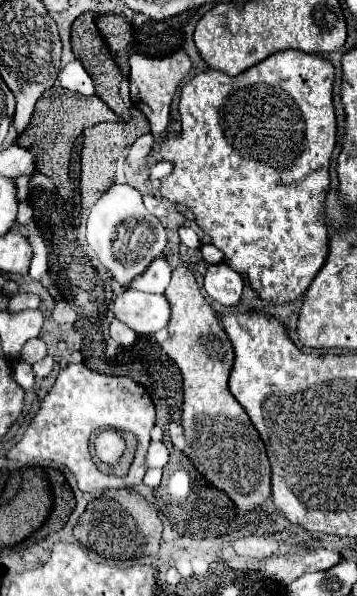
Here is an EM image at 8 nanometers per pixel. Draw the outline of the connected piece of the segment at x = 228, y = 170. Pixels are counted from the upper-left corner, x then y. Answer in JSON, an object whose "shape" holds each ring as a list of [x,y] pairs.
{"shape":[[[300,50],[276,52],[236,78],[206,70],[182,86],[180,136],[160,144],[162,160],[172,164],[172,172],[162,178],[162,196],[192,210],[198,226],[224,252],[224,262],[246,276],[262,300],[274,304],[300,298],[328,256],[322,212],[330,156],[336,146],[332,86],[334,66],[318,54]]]}

